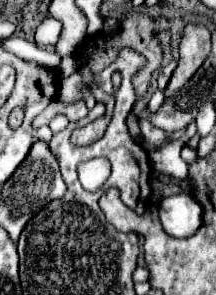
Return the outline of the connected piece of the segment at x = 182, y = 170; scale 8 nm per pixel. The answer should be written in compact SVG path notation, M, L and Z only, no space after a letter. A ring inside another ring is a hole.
M193 121L189 124L185 135L174 140L168 148L164 148L162 152L156 152L156 154L150 154L150 164L154 170L160 170L172 178L176 178L178 182L186 182L190 186L190 176L188 176L188 164L182 160L180 156L180 148L187 143L197 131L196 122Z

